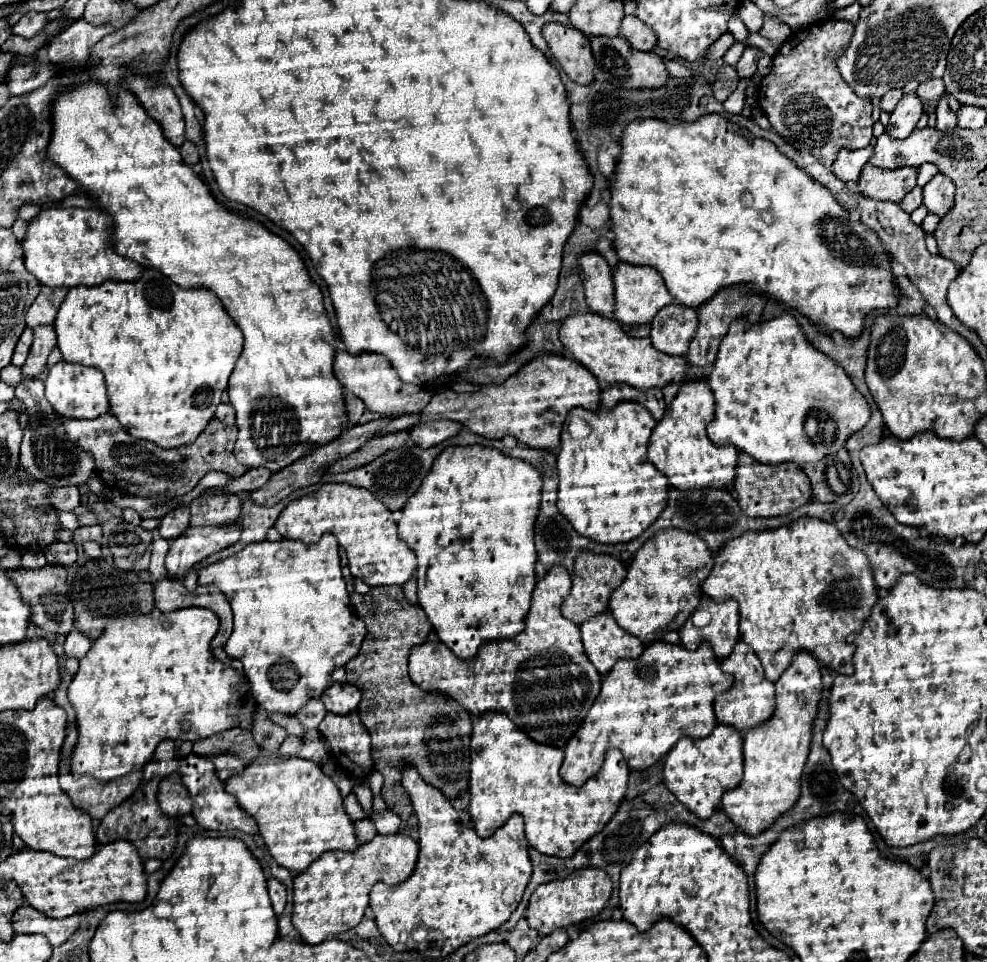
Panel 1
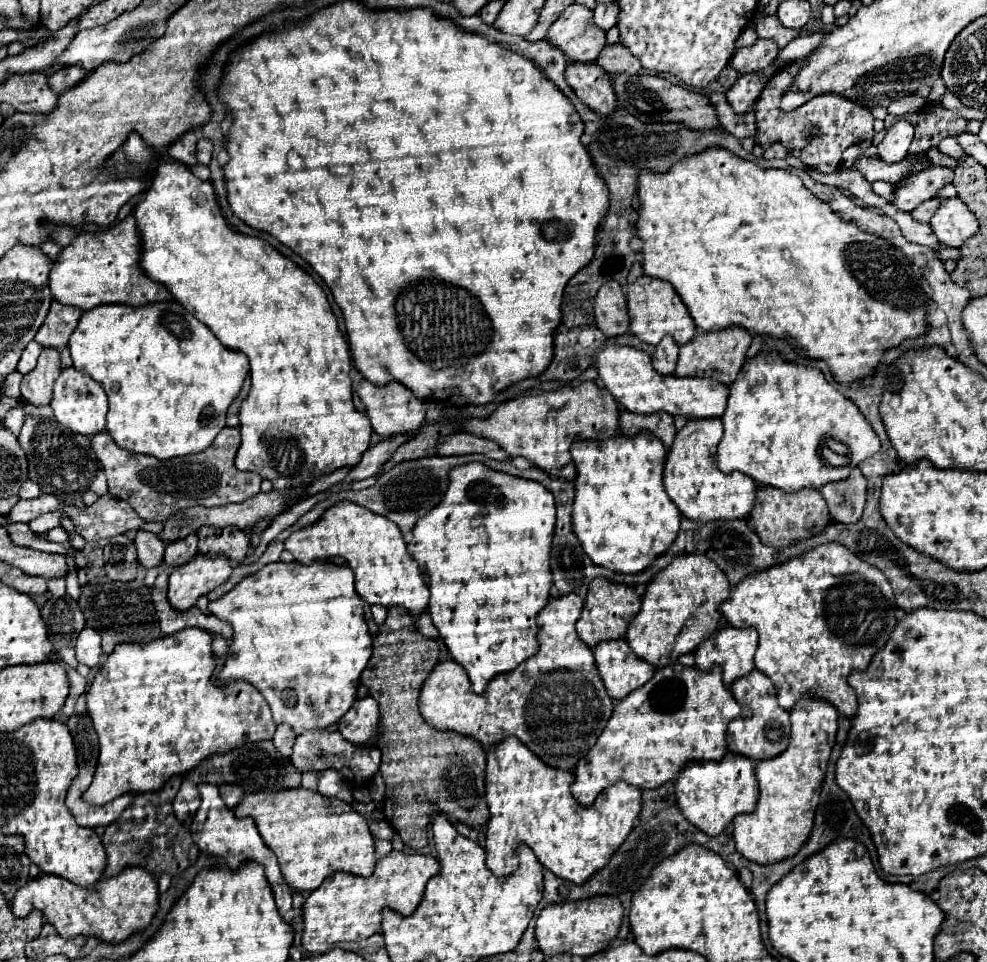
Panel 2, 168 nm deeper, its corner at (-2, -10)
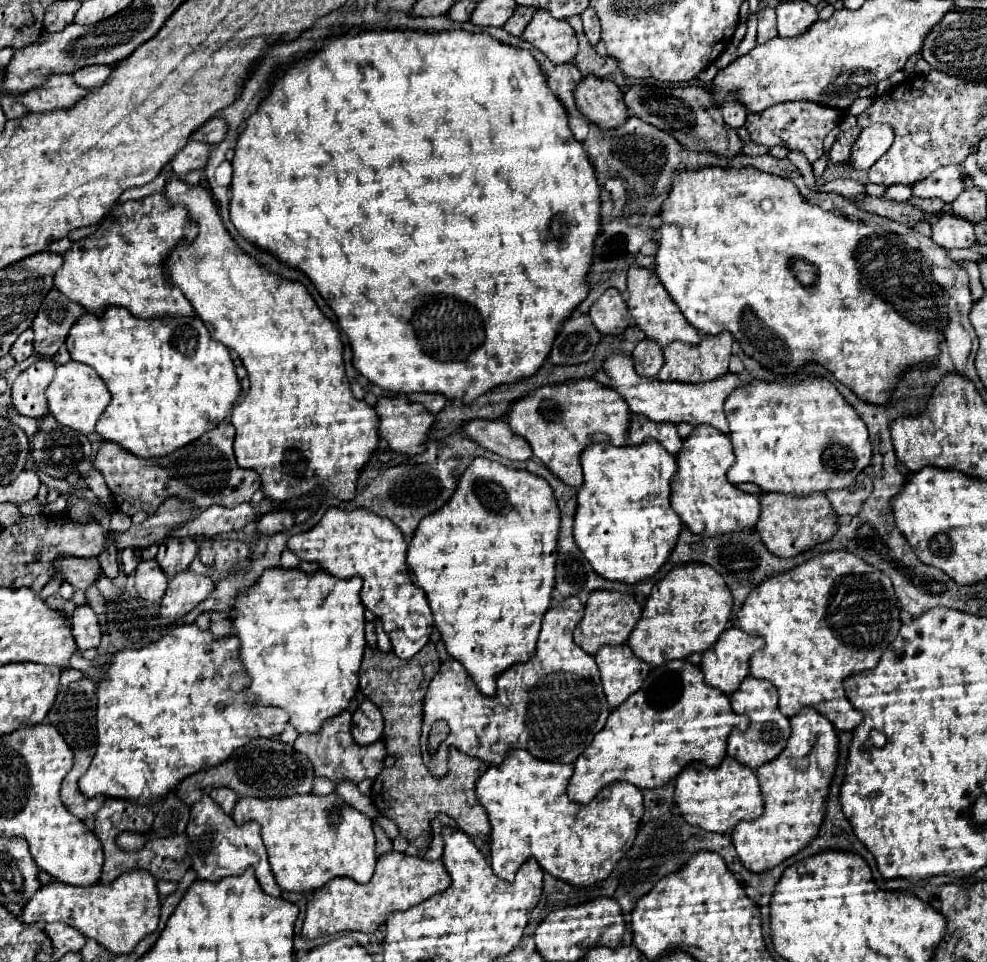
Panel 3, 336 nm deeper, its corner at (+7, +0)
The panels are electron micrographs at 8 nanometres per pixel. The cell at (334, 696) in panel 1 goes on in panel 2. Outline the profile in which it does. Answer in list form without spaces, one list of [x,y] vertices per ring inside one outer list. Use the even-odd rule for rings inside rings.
[[[373,696],[357,698],[347,714],[337,722],[337,730],[353,744],[371,744],[379,720],[379,706]]]

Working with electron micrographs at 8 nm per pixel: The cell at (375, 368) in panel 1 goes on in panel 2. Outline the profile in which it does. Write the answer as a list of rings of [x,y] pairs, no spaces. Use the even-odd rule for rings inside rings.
[[[361,380],[357,384],[357,394],[367,408],[365,414],[369,416],[373,430],[377,434],[381,434],[383,438],[389,438],[393,434],[415,434],[425,420],[425,414],[427,414],[425,400],[415,398],[413,392],[405,386],[401,386],[399,382],[387,382],[383,386],[375,386],[373,382]]]

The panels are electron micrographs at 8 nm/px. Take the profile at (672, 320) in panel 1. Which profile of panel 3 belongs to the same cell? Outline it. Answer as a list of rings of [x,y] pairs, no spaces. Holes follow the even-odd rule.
[[[642,340],[634,348],[634,352],[632,352],[632,360],[634,360],[634,370],[640,376],[644,376],[644,378],[656,378],[656,374],[660,372],[662,364],[664,364],[662,348],[656,342]]]

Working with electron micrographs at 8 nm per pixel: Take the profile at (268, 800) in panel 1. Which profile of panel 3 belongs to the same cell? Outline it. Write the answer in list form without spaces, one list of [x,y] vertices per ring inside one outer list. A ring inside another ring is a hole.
[[[298,794],[282,800],[240,798],[232,818],[236,824],[254,820],[262,826],[270,868],[276,884],[286,892],[316,892],[338,876],[366,884],[374,874],[376,838],[372,820],[356,808],[346,806],[338,796]]]

